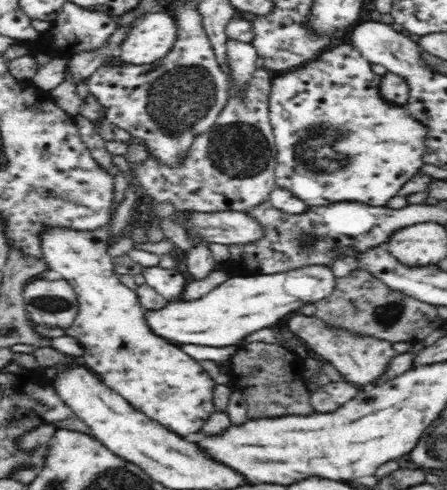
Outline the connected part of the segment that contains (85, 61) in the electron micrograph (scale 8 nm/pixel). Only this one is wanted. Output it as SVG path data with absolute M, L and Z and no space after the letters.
M118 26L106 46L102 45L91 51L74 53L66 64L67 69L70 69L70 73L72 73L74 83L84 82L98 67L106 65L108 58L118 58L128 30L130 30L130 26L126 26L126 28Z

